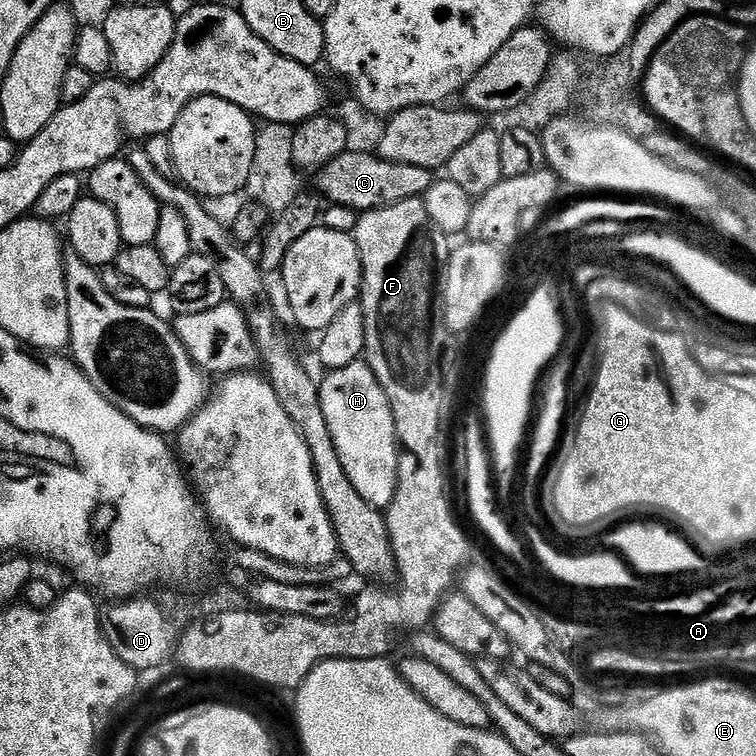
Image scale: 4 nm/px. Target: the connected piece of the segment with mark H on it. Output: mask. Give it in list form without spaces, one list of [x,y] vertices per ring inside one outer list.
[[[357,362],[329,371],[327,375],[319,381],[322,414],[326,414],[326,426],[330,426],[330,438],[334,438],[338,458],[342,458],[346,478],[354,482],[354,490],[366,502],[387,509],[396,493],[398,470],[398,443],[390,402],[367,363]]]

